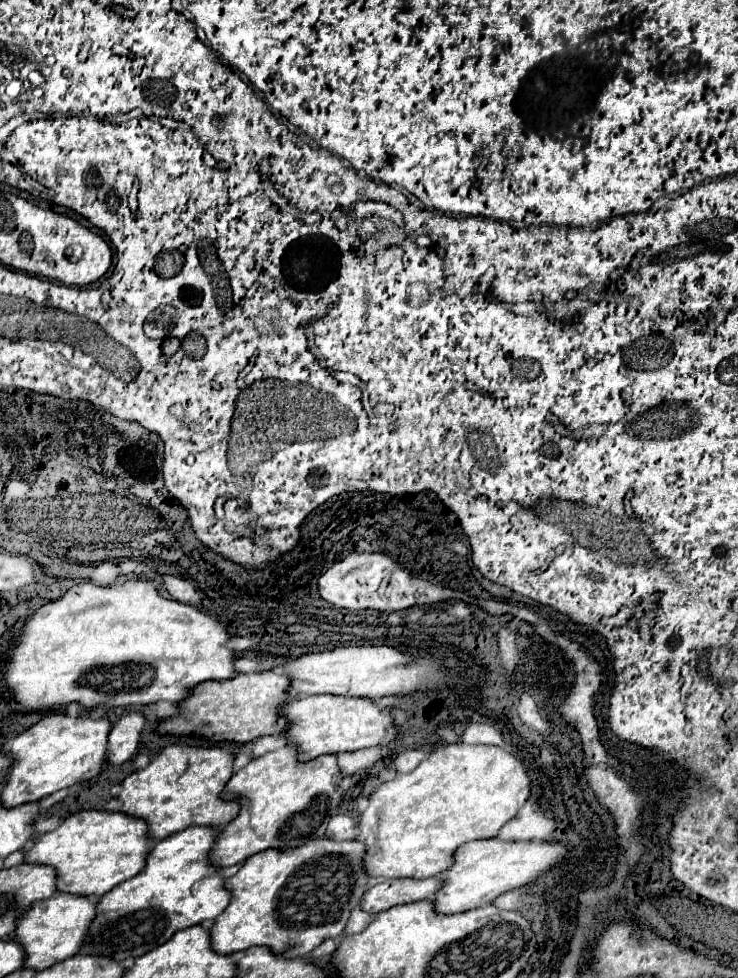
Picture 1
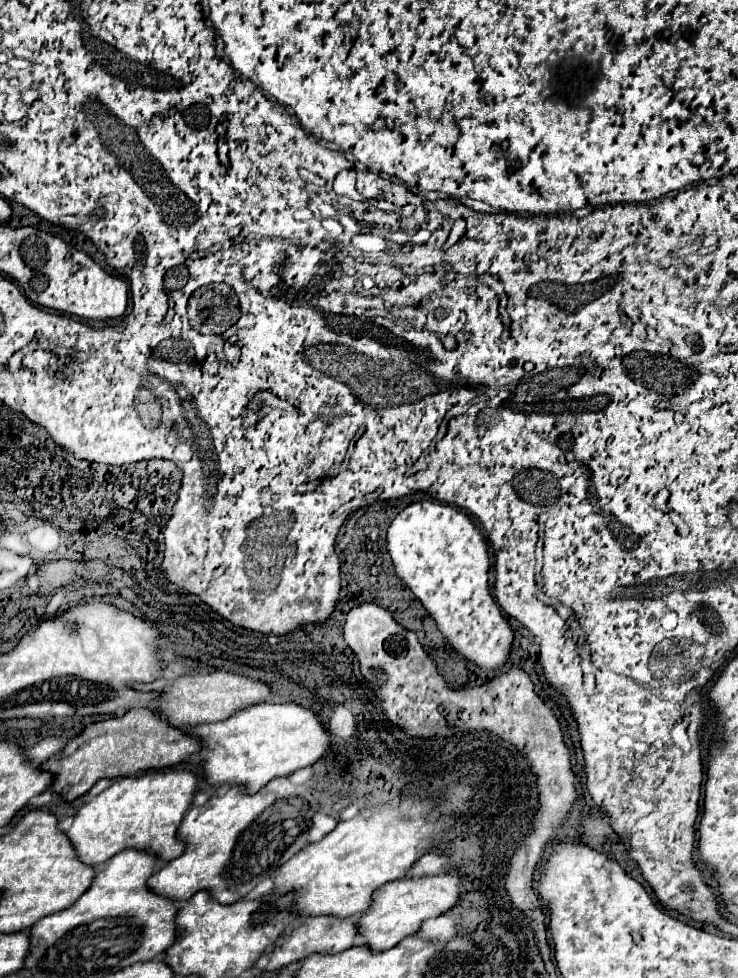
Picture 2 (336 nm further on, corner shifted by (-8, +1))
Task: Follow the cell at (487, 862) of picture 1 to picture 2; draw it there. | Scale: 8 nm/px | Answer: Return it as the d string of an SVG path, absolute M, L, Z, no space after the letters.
M443 873L433 877L419 877L419 879L399 879L379 887L373 897L369 909L357 919L359 931L359 945L373 949L375 953L387 951L395 947L401 939L419 931L425 919L443 915L449 911L461 895L461 877L455 873Z

